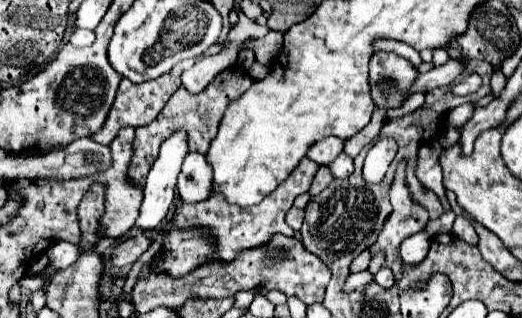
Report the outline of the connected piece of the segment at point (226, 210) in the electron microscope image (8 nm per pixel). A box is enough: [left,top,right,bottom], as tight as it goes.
[172,157,318,263]

